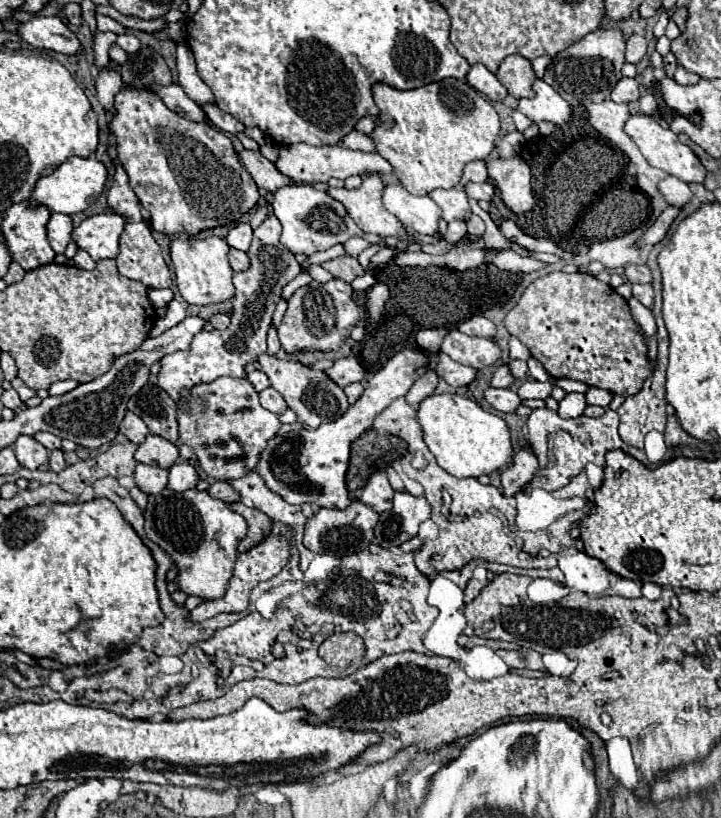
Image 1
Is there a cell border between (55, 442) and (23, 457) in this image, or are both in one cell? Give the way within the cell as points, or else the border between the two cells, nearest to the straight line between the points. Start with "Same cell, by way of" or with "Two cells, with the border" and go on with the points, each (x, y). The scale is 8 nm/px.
Two cells, with the border (33, 436), (39, 443), (41, 443), (41, 445), (43, 445), (43, 447), (46, 447), (50, 452)

